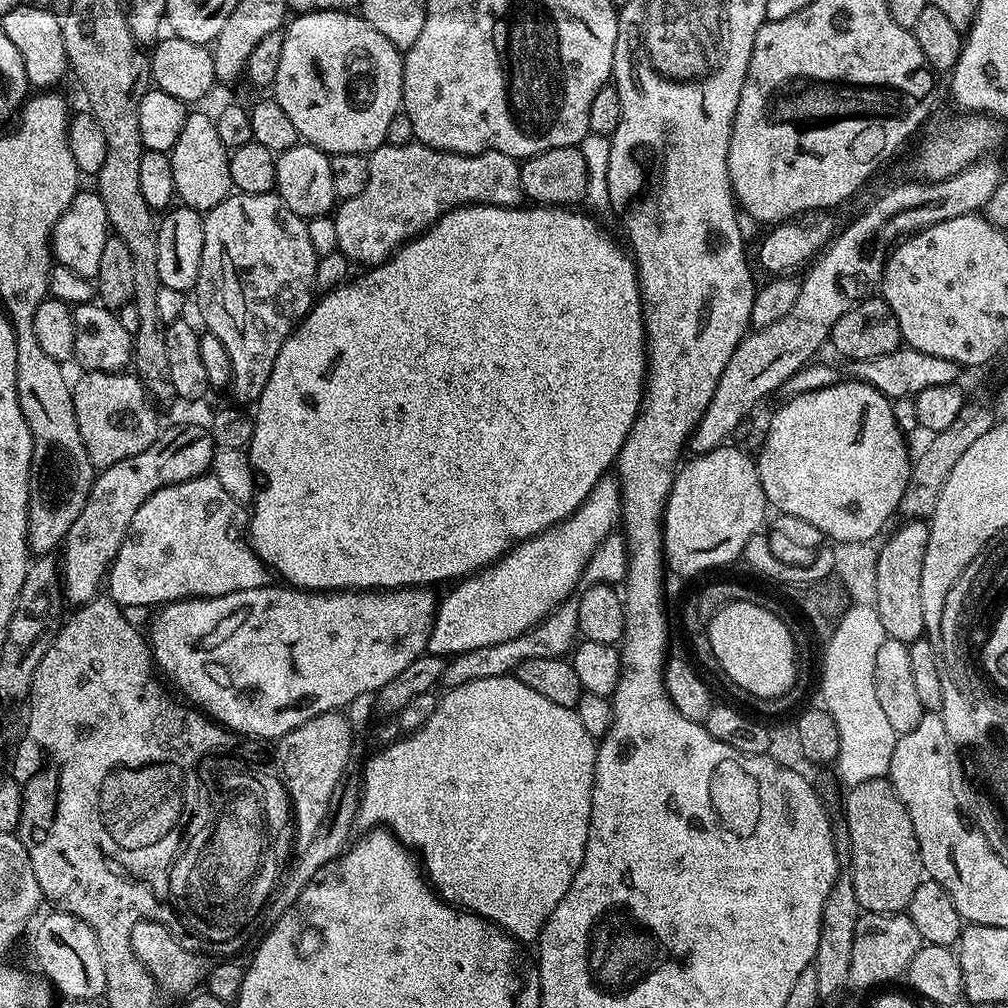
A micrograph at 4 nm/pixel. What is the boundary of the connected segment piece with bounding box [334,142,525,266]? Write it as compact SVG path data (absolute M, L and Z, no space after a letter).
M385 142L368 156L370 182L358 198L343 201L335 209L338 249L360 266L383 264L402 244L420 235L452 208L463 204L497 204L515 208L525 199L517 157L501 152L459 156L439 152L419 142Z

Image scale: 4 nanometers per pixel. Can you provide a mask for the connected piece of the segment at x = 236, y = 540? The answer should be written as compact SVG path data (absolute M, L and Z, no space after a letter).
M211 474L159 488L146 498L146 502L142 502L142 506L138 506L138 514L134 514L128 523L126 538L108 570L107 595L115 604L128 610L130 607L144 608L147 604L160 606L174 600L221 596L265 587L269 583L270 572L252 549L246 535L249 519L245 505L226 494Z

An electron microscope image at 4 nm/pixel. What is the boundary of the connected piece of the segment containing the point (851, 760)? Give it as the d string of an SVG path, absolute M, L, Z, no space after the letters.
M853 603L845 610L843 618L838 622L837 628L834 630L832 637L826 640L824 644L824 669L819 670L818 680L820 676L820 692L824 695L822 701L823 707L834 718L834 726L838 726L838 758L834 765L834 771L838 779L844 783L845 789L858 786L858 782L868 782L879 776L887 777L890 770L890 758L894 758L894 746L896 745L896 738L898 733L894 730L894 726L890 726L890 721L886 719L886 714L882 711L882 706L878 703L878 694L874 694L874 657L878 655L878 650L882 647L882 642L885 640L884 627L882 626L882 618L878 618L878 610L873 605L860 605Z

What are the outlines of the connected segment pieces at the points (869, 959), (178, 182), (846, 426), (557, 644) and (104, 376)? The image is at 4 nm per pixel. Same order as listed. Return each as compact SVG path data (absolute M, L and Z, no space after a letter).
M864 912L857 918L857 929L854 930L848 984L856 988L872 988L899 976L901 979L907 973L914 954L918 954L921 943L918 926L914 926L907 914Z
M189 111L186 123L182 125L182 134L174 142L172 151L172 169L174 170L175 199L183 207L193 208L196 212L206 214L218 202L233 195L230 178L230 149L218 138L218 126L211 115L204 112Z
M844 378L822 390L810 390L783 402L785 404L773 414L768 424L764 445L756 460L769 505L785 516L806 518L810 526L818 526L825 537L836 542L876 538L884 523L897 515L913 464L904 441L906 434L898 422L894 422L892 401L866 382Z
M569 598L559 604L555 612L539 620L534 627L494 646L478 646L478 650L466 650L449 659L444 665L445 689L457 688L466 682L478 682L478 678L498 678L515 673L516 667L530 658L564 658L571 653L578 640L578 606Z
M125 370L122 372L86 372L81 371L80 377L74 380L72 384L72 401L74 402L74 418L78 418L78 434L82 434L82 446L86 446L86 454L90 458L93 469L103 470L114 466L114 462L122 462L122 458L130 458L134 454L142 454L142 450L146 450L146 446L150 446L154 441L160 437L162 431L162 423L160 424L160 416L157 405L154 403L148 391L144 388L140 377L133 374L131 371Z

